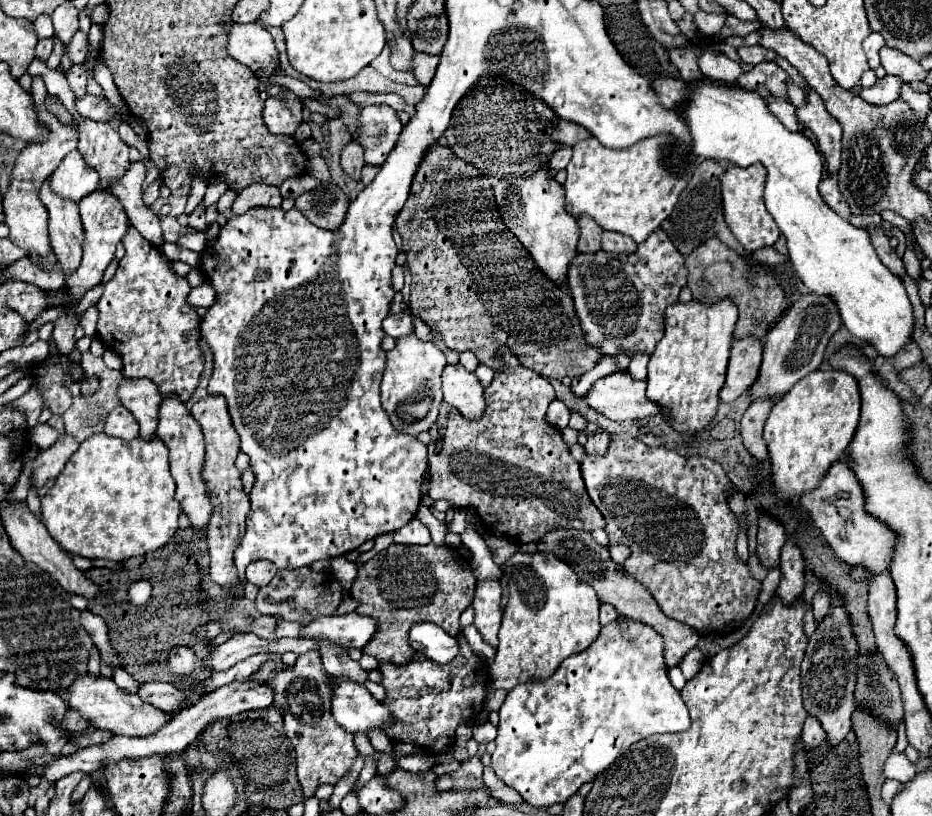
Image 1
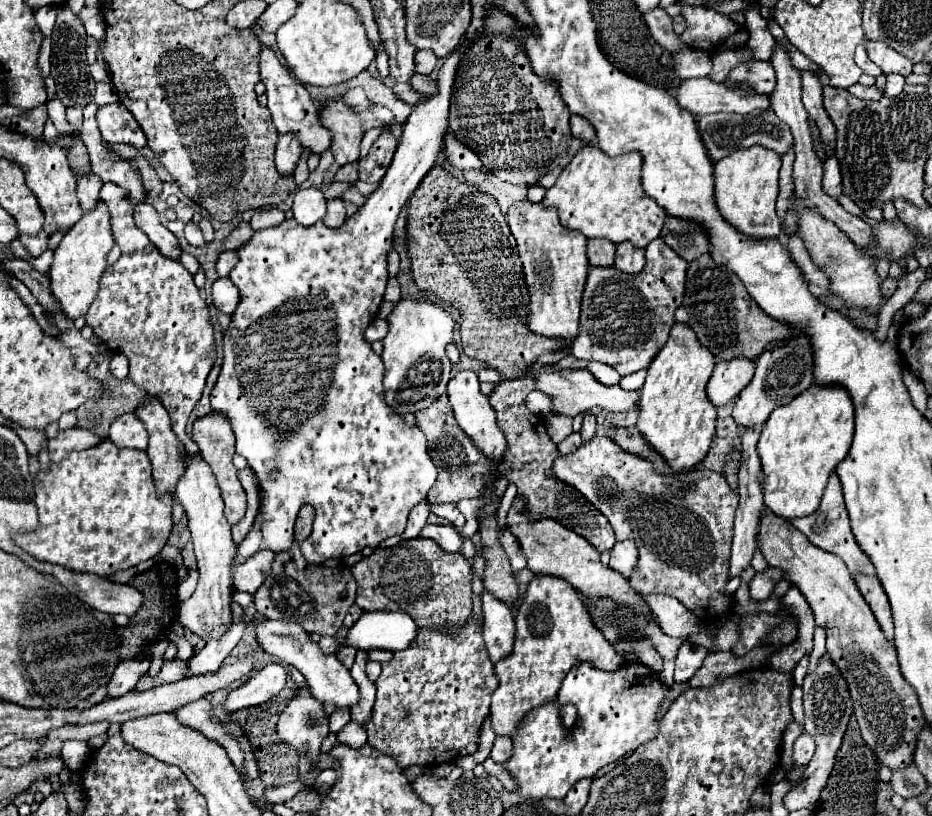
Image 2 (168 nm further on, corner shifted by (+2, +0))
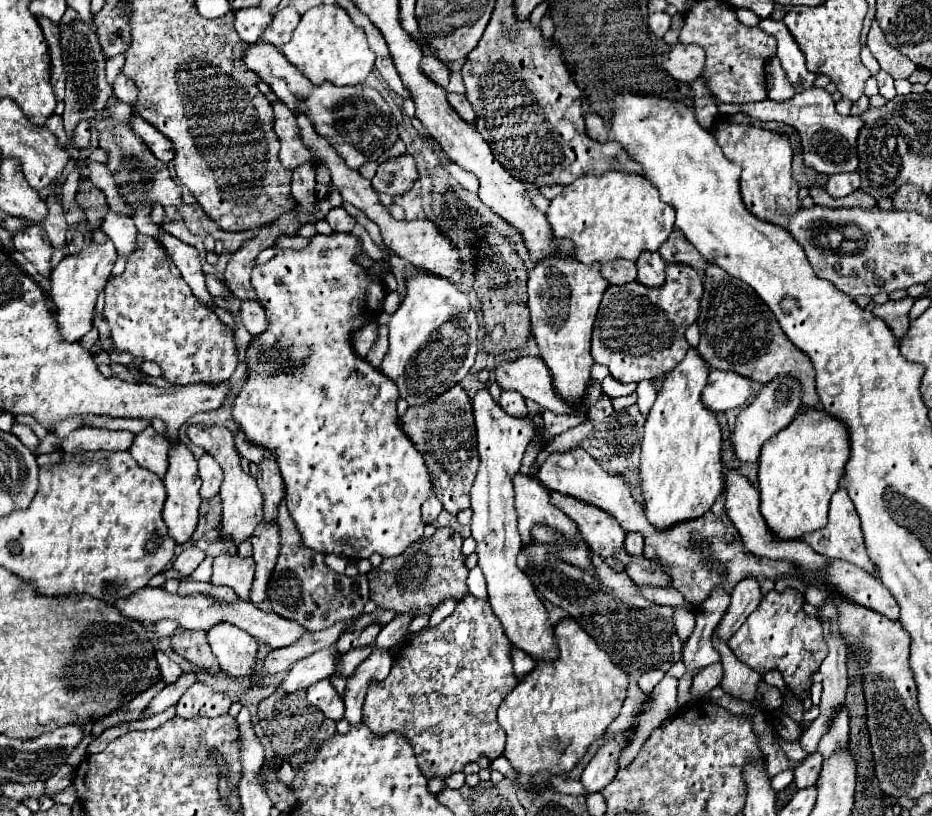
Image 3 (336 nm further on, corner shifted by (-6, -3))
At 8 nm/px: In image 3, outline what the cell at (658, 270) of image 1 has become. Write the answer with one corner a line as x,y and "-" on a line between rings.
667,265
667,281
661,289
645,289
641,283
611,285
595,319
593,359
609,367
619,383
637,383
673,371
689,349
685,329
697,321
701,297
703,279
689,265

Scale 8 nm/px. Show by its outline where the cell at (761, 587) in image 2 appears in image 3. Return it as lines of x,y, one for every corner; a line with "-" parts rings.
787,589
783,593
771,591
747,617
743,627
729,639
729,647
741,663
761,675
773,669
781,671
787,687
801,701
809,697
813,685
811,675
819,671
819,665
827,655
821,623
803,611
803,603
803,595
795,589

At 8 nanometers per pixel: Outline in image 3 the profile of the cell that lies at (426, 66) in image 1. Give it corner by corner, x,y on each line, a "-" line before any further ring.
433,53
423,55
423,59
421,59
421,71
423,71
423,75
427,75
433,83
437,83
437,85
441,85
441,87
447,87
447,83
449,83
449,69
447,69
447,65
445,65
441,59
437,59

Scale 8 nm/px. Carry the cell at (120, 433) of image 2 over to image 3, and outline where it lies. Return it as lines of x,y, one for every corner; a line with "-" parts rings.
147,427
135,435
129,453
141,467
153,471
159,479
165,477
169,467
169,441
161,437
153,427

